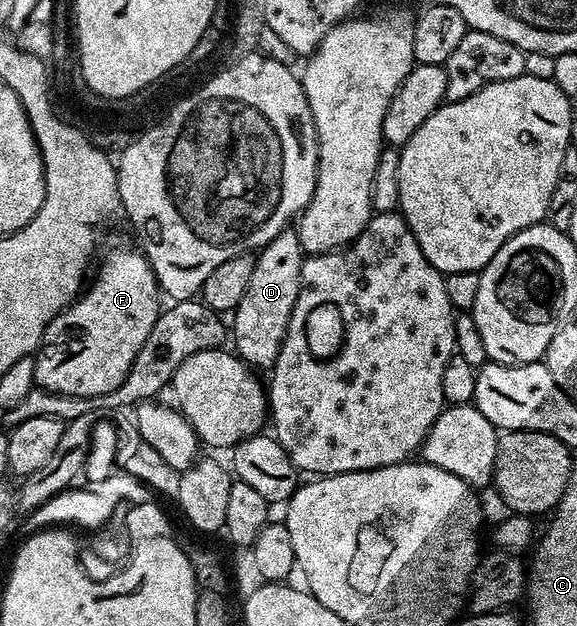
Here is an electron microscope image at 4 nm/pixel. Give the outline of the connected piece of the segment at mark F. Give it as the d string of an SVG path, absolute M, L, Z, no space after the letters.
M118 244L108 249L102 256L102 265L94 281L92 276L78 299L47 324L46 333L34 356L34 383L37 387L69 396L93 396L97 392L116 390L116 386L124 382L140 346L144 346L148 334L152 334L152 326L156 326L160 311L160 289L154 276L154 267L146 261L145 252L134 248Z

